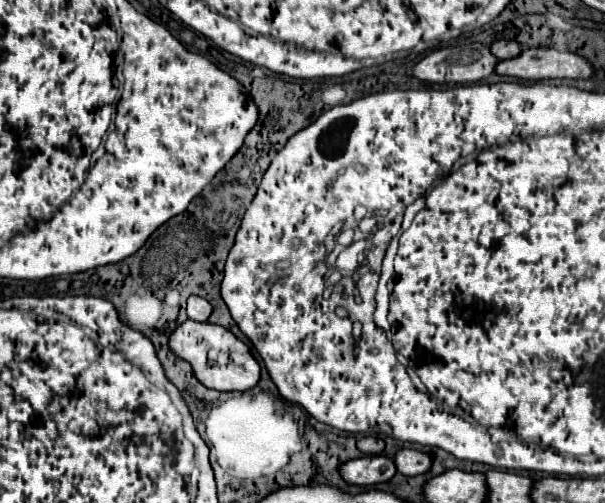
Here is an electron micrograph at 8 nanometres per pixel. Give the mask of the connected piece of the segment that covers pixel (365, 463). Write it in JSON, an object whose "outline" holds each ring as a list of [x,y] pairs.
{"outline":[[[361,456],[355,460],[347,460],[339,466],[339,476],[353,486],[371,486],[379,482],[387,482],[395,474],[393,460],[385,456]]]}

